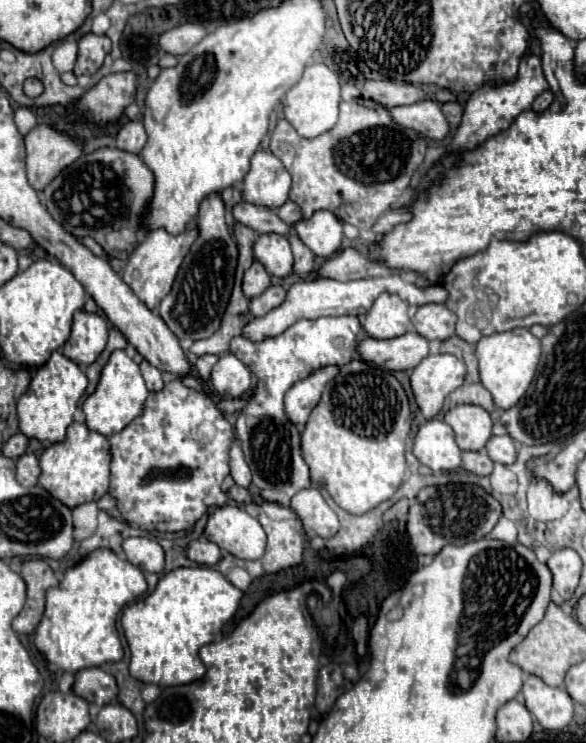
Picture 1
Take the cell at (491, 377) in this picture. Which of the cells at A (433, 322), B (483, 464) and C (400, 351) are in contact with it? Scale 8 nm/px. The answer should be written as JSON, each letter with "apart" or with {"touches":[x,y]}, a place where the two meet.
{"A":"apart","B":"apart","C":"apart"}

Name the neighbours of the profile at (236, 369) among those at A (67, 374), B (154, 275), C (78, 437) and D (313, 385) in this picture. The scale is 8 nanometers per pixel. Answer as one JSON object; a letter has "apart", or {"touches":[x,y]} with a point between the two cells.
{"A":"apart","B":"apart","C":"apart","D":"apart"}

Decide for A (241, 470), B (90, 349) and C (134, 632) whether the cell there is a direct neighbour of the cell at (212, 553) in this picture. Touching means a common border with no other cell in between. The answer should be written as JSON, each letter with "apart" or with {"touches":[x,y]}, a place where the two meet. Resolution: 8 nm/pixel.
{"A":"apart","B":"apart","C":{"touches":[203,565]}}

